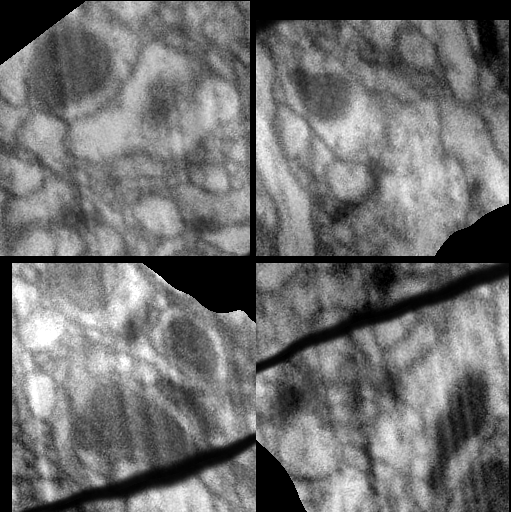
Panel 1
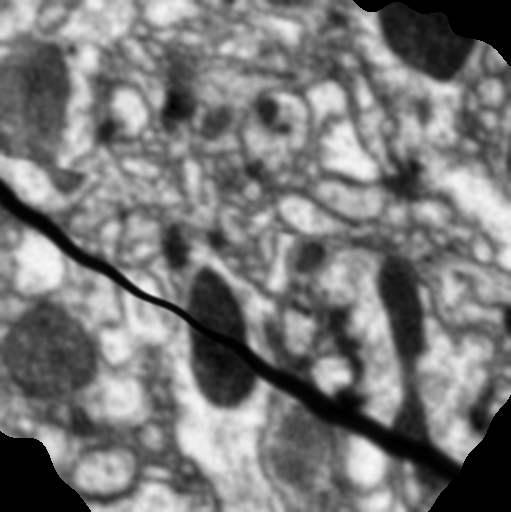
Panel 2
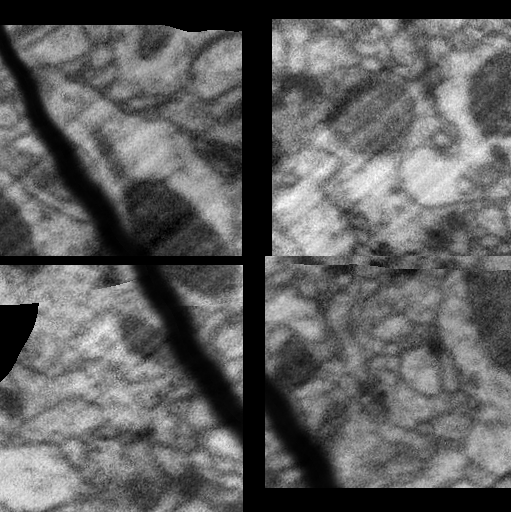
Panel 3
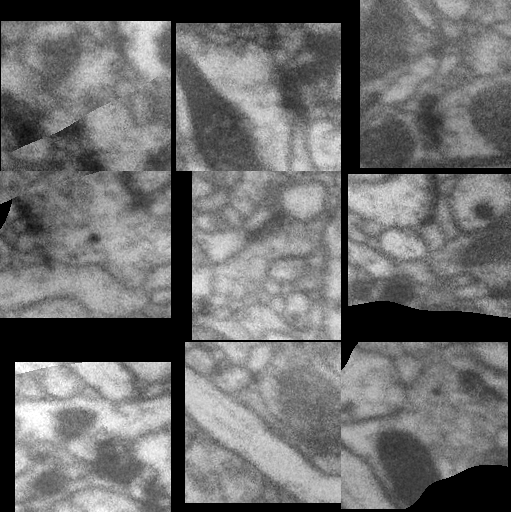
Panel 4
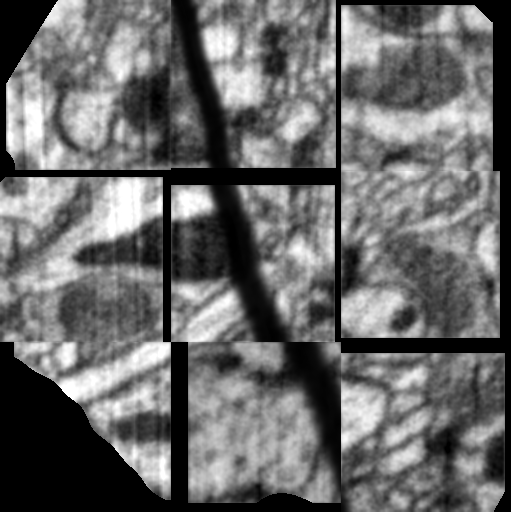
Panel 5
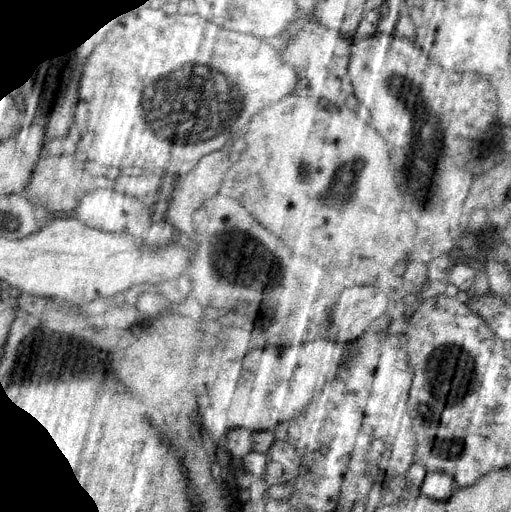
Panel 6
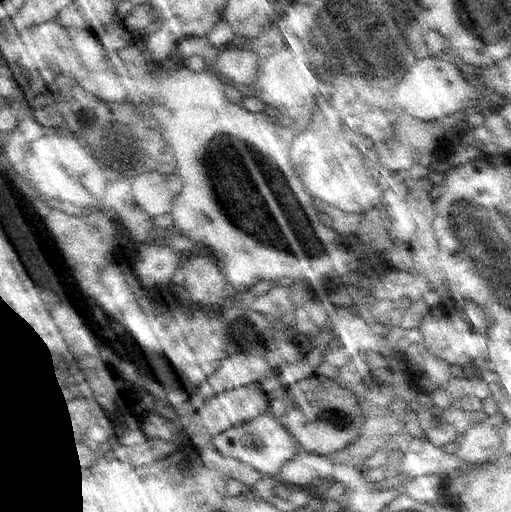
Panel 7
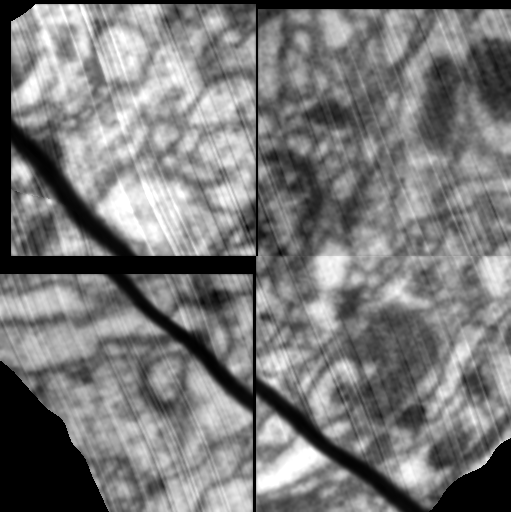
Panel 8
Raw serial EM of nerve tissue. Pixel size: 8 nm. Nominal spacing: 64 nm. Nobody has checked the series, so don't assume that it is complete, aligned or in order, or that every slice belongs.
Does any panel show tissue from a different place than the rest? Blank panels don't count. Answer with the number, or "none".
6

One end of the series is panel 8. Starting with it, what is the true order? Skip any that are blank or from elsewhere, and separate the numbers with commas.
8, 1, 4, 5, 3, 2, 7

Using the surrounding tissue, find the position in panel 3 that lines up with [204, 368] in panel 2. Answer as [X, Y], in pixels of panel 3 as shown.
[182, 210]

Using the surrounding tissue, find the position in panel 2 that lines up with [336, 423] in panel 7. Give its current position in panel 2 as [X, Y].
[268, 113]

